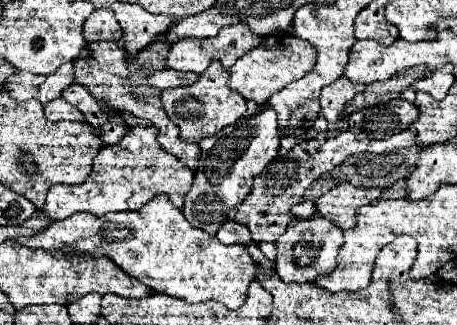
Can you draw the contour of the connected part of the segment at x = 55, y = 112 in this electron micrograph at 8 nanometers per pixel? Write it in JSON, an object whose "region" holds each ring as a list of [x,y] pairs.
{"region":[[[57,98],[49,104],[45,104],[45,118],[51,122],[57,120],[75,120],[75,122],[85,122],[85,116],[71,104],[67,104],[63,98]]]}

